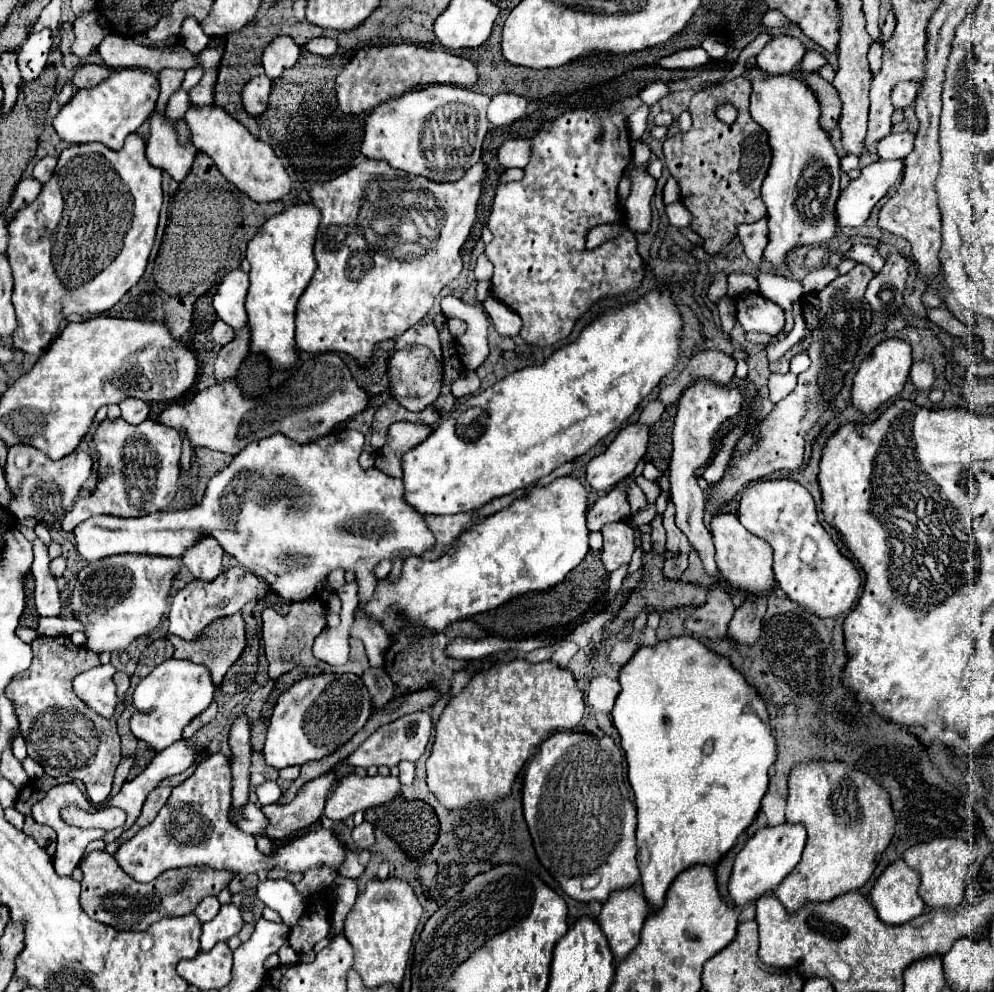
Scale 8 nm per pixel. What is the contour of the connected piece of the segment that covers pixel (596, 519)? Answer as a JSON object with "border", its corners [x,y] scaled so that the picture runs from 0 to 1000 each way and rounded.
{"border":[[[625,485],[611,499],[603,501],[599,509],[591,513],[591,531],[593,535],[605,535],[607,529],[617,525],[631,525],[635,519],[631,501],[629,501],[629,485]]]}

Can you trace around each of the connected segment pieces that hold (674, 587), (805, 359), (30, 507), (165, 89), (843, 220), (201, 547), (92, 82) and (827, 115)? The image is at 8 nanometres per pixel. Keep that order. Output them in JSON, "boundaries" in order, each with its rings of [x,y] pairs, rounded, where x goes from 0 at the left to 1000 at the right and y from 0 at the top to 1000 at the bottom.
{"boundaries":[[[[661,519],[655,527],[655,545],[657,546],[657,553],[647,559],[646,570],[649,574],[648,583],[643,591],[635,598],[631,608],[622,617],[621,622],[612,627],[607,636],[607,644],[611,645],[615,640],[622,638],[632,625],[637,625],[641,620],[653,611],[653,616],[671,616],[675,614],[677,610],[679,612],[685,612],[685,610],[707,610],[709,604],[711,604],[711,598],[715,594],[713,592],[707,592],[707,590],[695,590],[695,588],[687,588],[687,586],[677,586],[677,584],[671,584],[667,580],[667,558],[670,555],[669,552],[669,533],[667,533],[667,527],[665,527],[665,519]]],[[[808,354],[808,356],[804,356],[804,358],[798,360],[798,364],[796,364],[796,376],[804,378],[812,370],[814,370],[814,358],[812,358],[812,354]]],[[[13,449],[9,451],[7,469],[5,469],[5,485],[15,497],[13,507],[9,509],[9,515],[17,523],[33,521],[43,527],[57,527],[67,513],[73,511],[73,505],[81,493],[81,489],[92,479],[94,463],[86,455],[73,455],[71,459],[51,465],[43,455],[33,453],[31,449]]],[[[162,72],[160,76],[158,76],[158,80],[160,80],[160,86],[162,86],[162,96],[160,96],[160,102],[158,102],[158,110],[160,112],[164,112],[166,110],[166,104],[168,104],[168,100],[172,98],[172,94],[176,94],[180,88],[182,88],[182,84],[184,84],[184,76],[186,74],[178,74],[178,72]]],[[[880,162],[872,166],[862,180],[856,180],[850,191],[846,191],[844,203],[840,205],[840,219],[844,229],[864,229],[872,223],[880,205],[894,193],[894,189],[904,186],[908,178],[908,162]]],[[[204,541],[184,557],[184,568],[196,584],[214,586],[220,578],[224,578],[224,559],[226,555],[214,541]]],[[[84,66],[73,78],[71,78],[71,86],[75,90],[84,90],[84,88],[96,88],[98,84],[102,84],[112,72],[104,66]]],[[[820,72],[814,74],[814,76],[810,76],[810,74],[806,74],[806,76],[808,76],[808,78],[814,82],[814,86],[820,90],[822,102],[824,102],[824,106],[826,106],[826,128],[828,128],[830,132],[836,132],[836,130],[842,126],[844,116],[846,116],[846,110],[844,110],[846,102],[844,102],[844,98],[842,98],[838,86],[832,84],[830,80],[826,80]]]]}

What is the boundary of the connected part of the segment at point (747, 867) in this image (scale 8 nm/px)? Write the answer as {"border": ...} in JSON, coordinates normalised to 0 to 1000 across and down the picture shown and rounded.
{"border":[[[790,828],[780,834],[772,832],[764,836],[739,864],[737,880],[733,886],[733,902],[739,908],[739,912],[752,912],[764,906],[766,902],[780,898],[782,892],[788,888],[788,884],[792,884],[804,870],[810,848],[812,848],[812,838],[804,830]]]}

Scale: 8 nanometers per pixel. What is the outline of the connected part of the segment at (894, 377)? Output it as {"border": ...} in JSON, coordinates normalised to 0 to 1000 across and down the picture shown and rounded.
{"border":[[[888,342],[884,348],[880,348],[878,356],[866,364],[862,378],[858,382],[858,408],[868,416],[874,418],[894,402],[898,402],[910,388],[916,372],[916,350],[908,342]]]}

